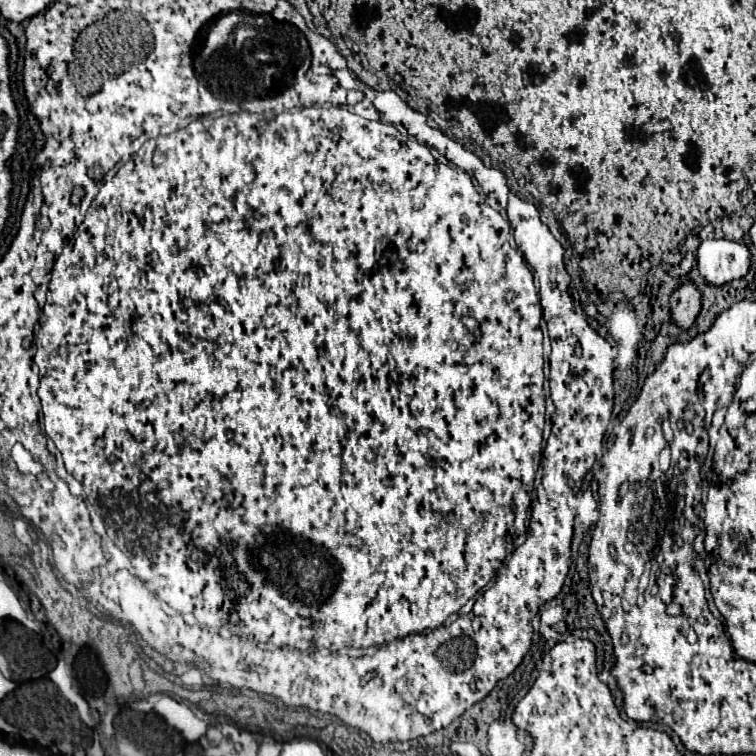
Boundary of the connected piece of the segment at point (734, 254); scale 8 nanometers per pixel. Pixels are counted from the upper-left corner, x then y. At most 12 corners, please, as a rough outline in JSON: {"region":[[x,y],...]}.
{"region":[[706,239],[698,271],[710,285],[740,279],[750,269],[746,245]]}

